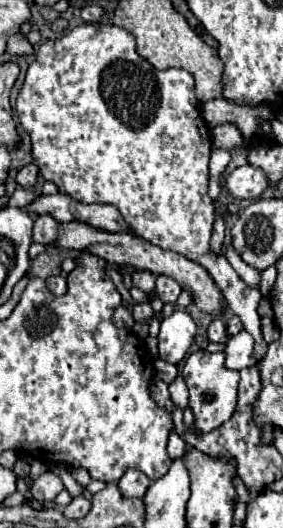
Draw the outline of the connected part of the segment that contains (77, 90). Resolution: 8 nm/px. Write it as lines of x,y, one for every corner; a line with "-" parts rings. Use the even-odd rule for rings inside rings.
83,24
57,40
41,44
19,90
17,112
23,130
31,138
33,164
45,180
83,204
103,202
117,206
139,238
201,264
221,288
231,312
239,316
245,330
255,338
257,358
265,354
267,344
261,336
261,322
257,316
261,292
249,288
231,268
227,258
211,252
209,246
215,216
213,200
207,194
209,156
213,146
211,130
203,120
195,98
193,76
187,70
153,68
135,52
135,36
125,28
-
127,76
131,82
129,86
123,86
121,78

